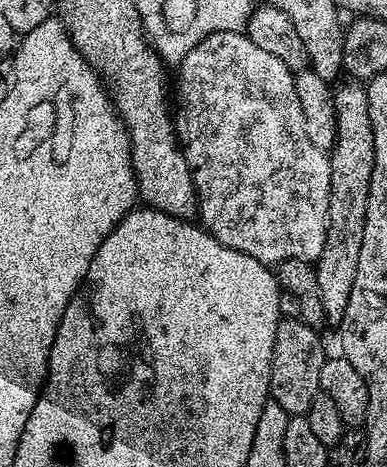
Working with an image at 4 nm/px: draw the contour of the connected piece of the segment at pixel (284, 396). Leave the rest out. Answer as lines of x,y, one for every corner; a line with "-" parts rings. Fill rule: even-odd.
282,319
278,324
278,328
276,329
276,341
274,342
274,352
272,353
272,365
270,366
270,399
276,405
280,405
280,409
284,409
286,414
289,416
292,415
305,415
306,410
312,405
312,401
314,398
319,395
318,386
320,385
320,369
324,369
324,361
328,357
328,351
325,351
322,348
322,339
317,330
315,328
310,327
306,323
302,322
301,319

